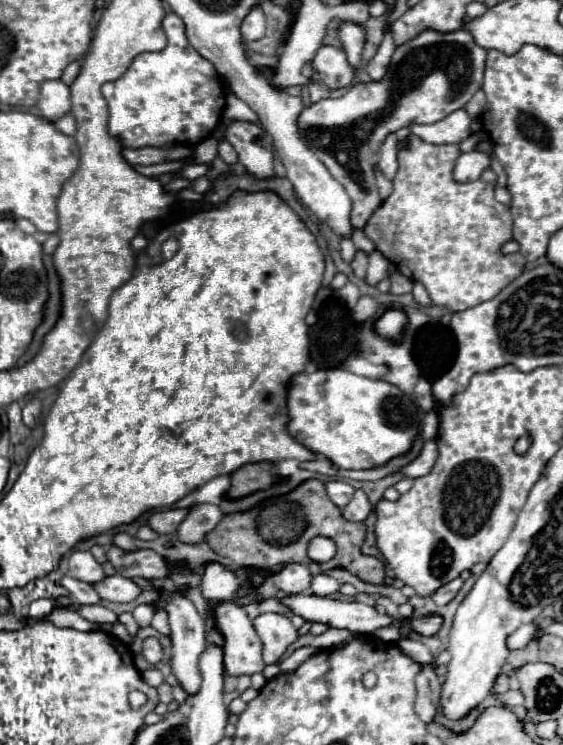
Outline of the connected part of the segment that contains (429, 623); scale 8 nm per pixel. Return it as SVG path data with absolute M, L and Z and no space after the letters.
M412 616L412 618L408 618L406 622L412 626L414 632L424 634L424 636L432 636L432 634L438 632L438 628L440 628L440 624L442 624L442 618L440 618L440 616L424 616L424 618Z

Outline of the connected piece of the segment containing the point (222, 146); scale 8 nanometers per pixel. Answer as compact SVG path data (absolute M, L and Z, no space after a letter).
M218 140L218 156L226 162L226 164L234 164L238 158L236 158L236 152L232 150L232 146L226 142L226 140Z

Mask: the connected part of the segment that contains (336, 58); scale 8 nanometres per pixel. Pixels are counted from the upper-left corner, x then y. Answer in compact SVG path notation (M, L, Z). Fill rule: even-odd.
M322 46L312 60L312 66L318 72L318 78L330 90L350 86L352 80L354 80L354 68L348 64L346 52L340 50L340 48Z

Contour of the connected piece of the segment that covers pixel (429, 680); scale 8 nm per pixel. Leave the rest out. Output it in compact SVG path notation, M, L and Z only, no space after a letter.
M424 666L424 670L416 678L418 698L416 698L416 714L424 722L434 722L440 708L440 686L442 678L434 674L432 666Z

